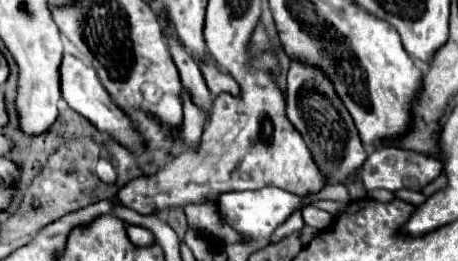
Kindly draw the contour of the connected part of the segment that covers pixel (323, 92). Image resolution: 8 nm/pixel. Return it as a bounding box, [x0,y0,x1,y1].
[286,61,368,199]

